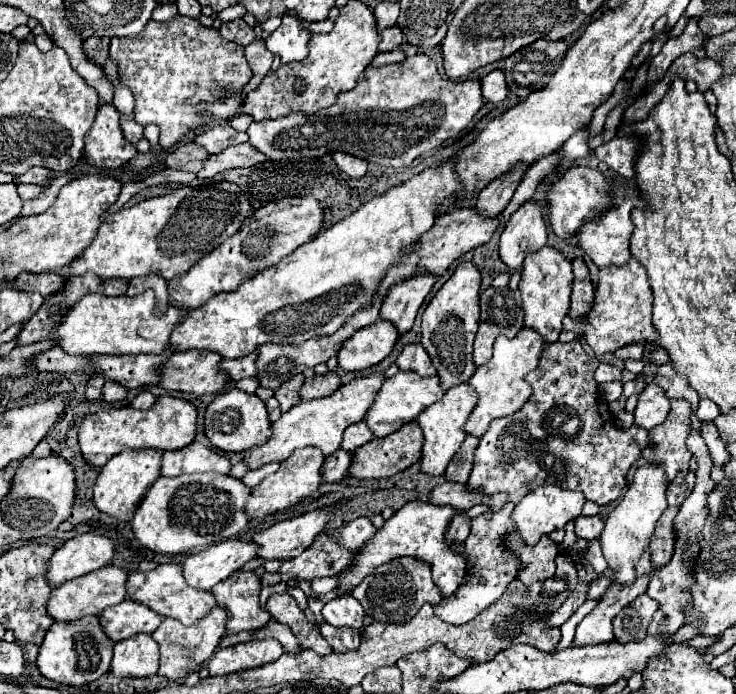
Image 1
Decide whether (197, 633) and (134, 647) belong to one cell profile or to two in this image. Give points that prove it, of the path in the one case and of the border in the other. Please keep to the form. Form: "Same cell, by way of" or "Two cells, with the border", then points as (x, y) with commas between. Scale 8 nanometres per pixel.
Two cells, with the border (152, 635), (152, 638), (159, 644), (160, 659), (158, 673)

